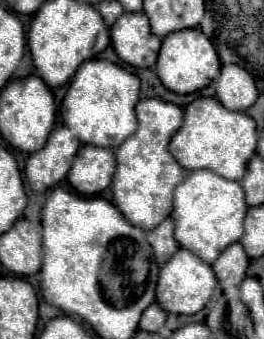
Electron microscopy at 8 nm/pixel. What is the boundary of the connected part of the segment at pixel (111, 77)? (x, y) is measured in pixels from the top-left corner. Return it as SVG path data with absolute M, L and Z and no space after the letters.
M87 60L75 72L69 90L61 102L63 122L57 126L71 128L71 134L81 145L93 144L101 148L117 148L127 140L135 128L135 104L139 100L139 78L109 60Z

